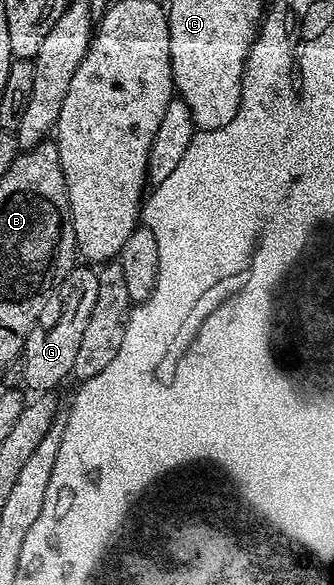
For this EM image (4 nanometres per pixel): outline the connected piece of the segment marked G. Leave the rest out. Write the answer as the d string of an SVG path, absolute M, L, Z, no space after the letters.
M77 264L58 284L58 288L46 300L42 316L34 324L30 336L26 336L23 356L25 358L26 380L24 386L32 392L52 392L52 389L72 374L86 324L98 299L98 273L91 265Z

